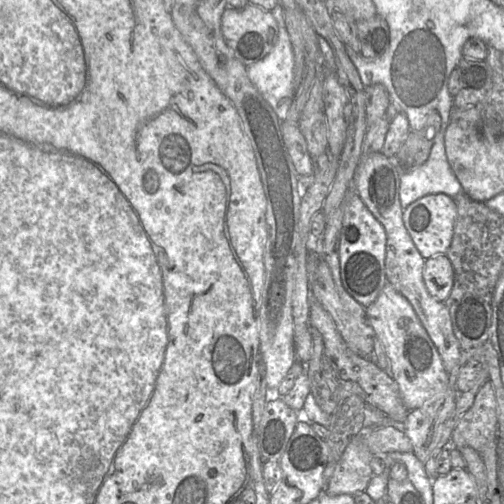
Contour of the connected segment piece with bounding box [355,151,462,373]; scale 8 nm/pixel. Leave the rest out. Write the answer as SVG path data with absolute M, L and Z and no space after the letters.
M379 152L364 155L355 175L356 192L361 200L383 225L386 232L385 276L391 284L412 305L420 322L441 356L445 370L450 373L461 356L461 348L454 335L449 311L444 302L433 298L423 281L425 259L417 250L403 222L403 208L399 199L400 178L405 170L395 157Z

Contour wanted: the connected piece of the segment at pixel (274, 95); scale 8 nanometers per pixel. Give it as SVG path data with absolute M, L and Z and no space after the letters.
M278 25L278 38L272 50L263 59L246 65L249 80L270 104L280 121L286 121L294 98L294 54L286 25Z

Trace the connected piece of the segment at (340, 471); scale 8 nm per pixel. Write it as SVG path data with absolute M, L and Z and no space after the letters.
M362 436L353 437L338 461L332 477L326 482L324 493L328 493L329 495L353 495L358 491L365 491L371 479L375 476L371 468L373 457L374 453L364 443Z

